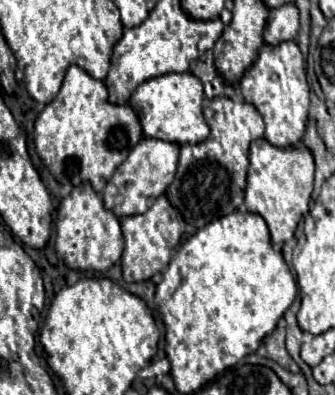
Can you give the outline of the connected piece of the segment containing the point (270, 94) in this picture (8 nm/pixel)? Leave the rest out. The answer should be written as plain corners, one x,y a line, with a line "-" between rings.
283,41
277,45
265,43
255,63
245,71
239,81
243,99
261,113
265,121
265,139
277,147
291,147
303,141
307,109
309,109
309,85
305,79
305,61
295,41

